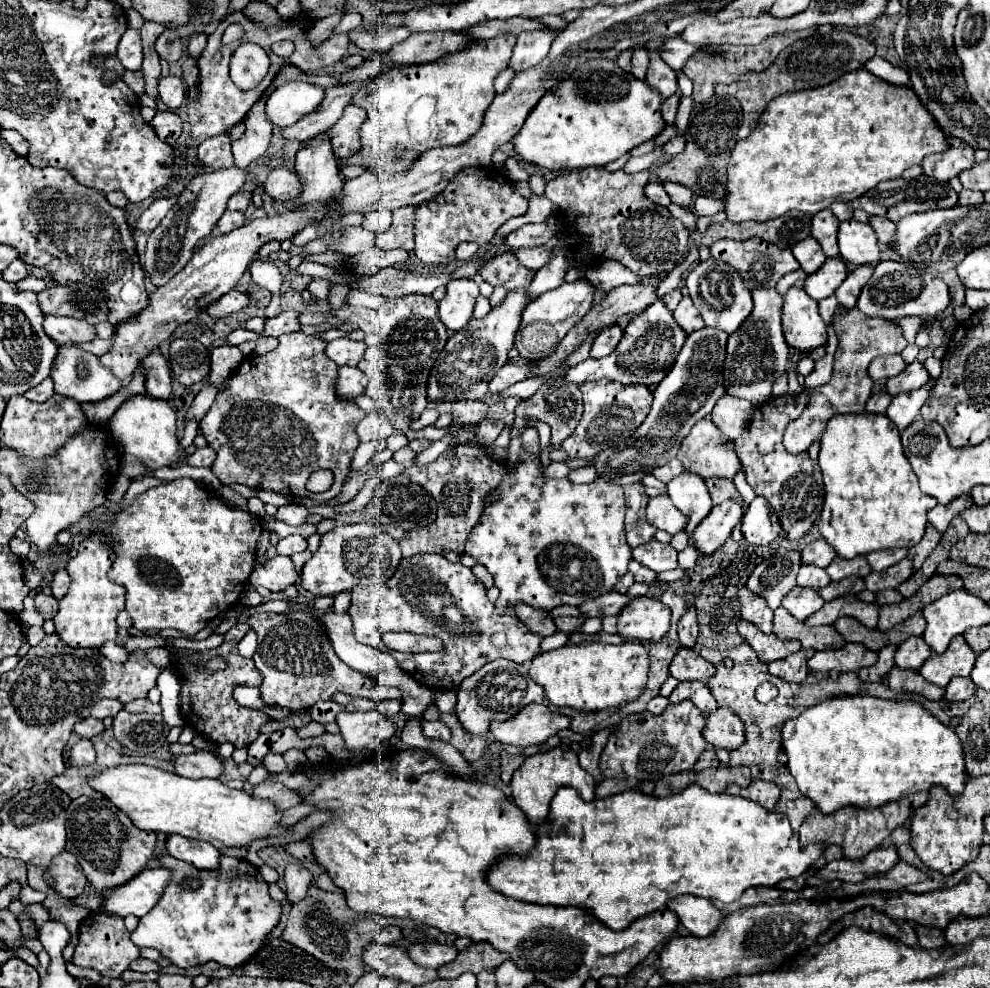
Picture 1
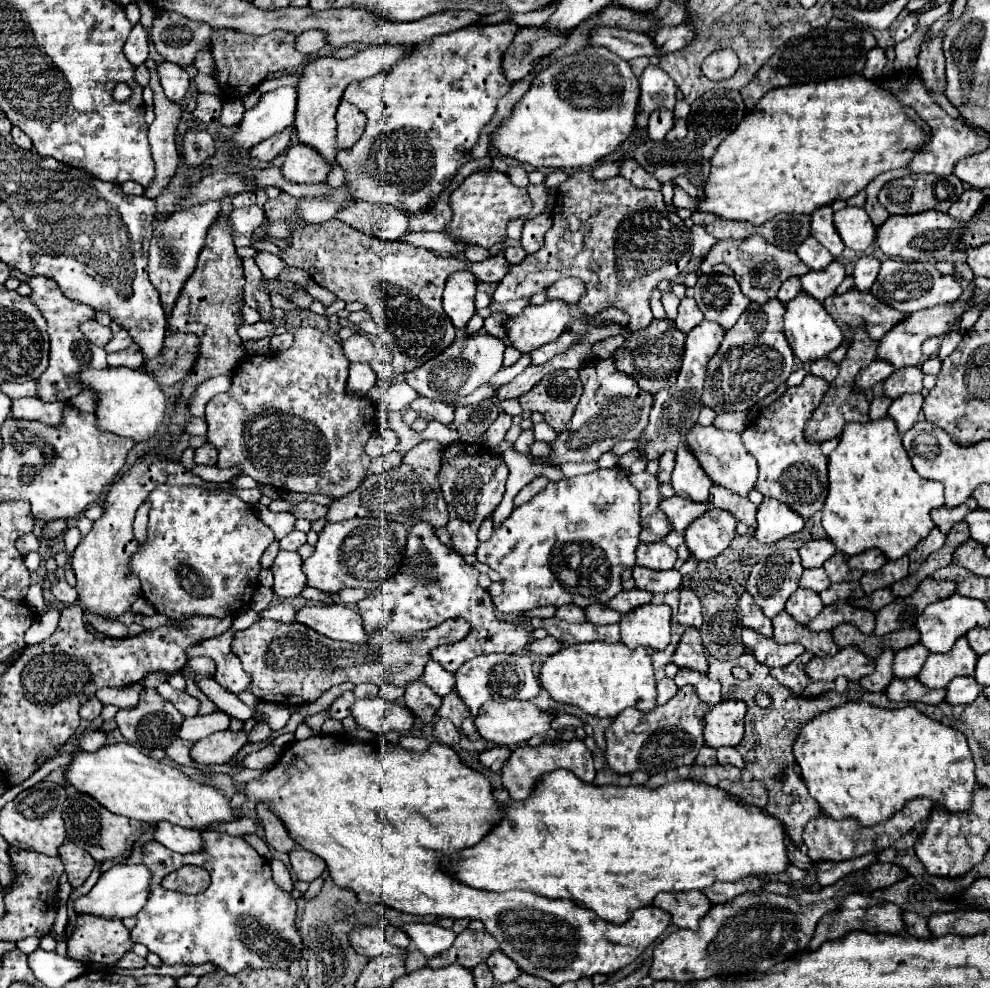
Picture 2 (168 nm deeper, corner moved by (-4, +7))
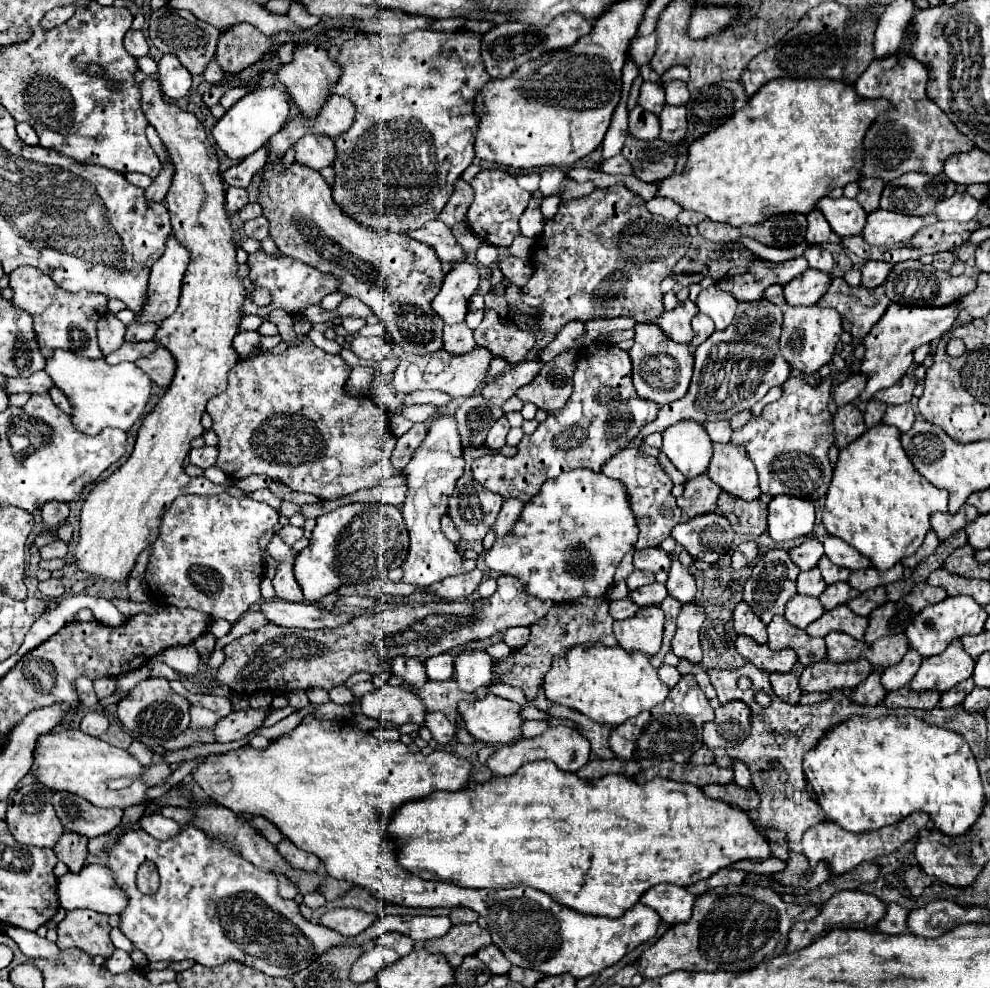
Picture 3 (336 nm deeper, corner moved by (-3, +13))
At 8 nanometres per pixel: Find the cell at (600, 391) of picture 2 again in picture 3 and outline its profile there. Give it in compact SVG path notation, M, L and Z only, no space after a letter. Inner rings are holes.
M593 342L589 346L583 346L575 356L577 368L573 372L573 394L567 400L567 404L561 410L549 412L547 420L539 424L539 428L523 436L519 442L519 452L513 458L507 458L503 454L485 454L477 458L471 466L475 482L479 482L483 488L507 498L517 498L523 504L527 504L543 486L545 480L557 478L559 474L573 470L573 468L589 468L593 472L599 472L601 466L613 458L619 450L627 448L629 442L639 434L639 430L653 422L657 418L657 406L653 402L647 402L635 394L635 388L631 386L631 358L627 350L621 350L615 344L607 342Z

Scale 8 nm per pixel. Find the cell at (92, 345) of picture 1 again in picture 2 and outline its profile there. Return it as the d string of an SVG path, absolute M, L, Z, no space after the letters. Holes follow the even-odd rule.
M120 330L120 332L116 332L116 334L112 336L112 340L110 340L110 352L124 350L124 348L128 348L130 344L132 344L132 338L128 336L128 332Z

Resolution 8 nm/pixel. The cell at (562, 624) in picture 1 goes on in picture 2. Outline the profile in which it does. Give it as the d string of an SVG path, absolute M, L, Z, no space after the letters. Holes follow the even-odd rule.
M590 604L588 608L584 608L584 614L588 620L592 620L592 624L612 624L612 622L620 622L622 618L618 612L612 612L602 604Z

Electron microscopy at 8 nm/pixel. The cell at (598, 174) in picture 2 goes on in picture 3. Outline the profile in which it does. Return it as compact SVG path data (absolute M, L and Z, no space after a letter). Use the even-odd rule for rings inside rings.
M567 176L567 186L565 190L561 192L561 200L575 200L575 198L581 198L581 196L587 196L591 194L591 190L595 188L593 182L575 182L573 178Z

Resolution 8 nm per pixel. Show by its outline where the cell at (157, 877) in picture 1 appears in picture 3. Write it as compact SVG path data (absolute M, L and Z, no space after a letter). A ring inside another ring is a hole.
M89 864L81 872L67 872L57 878L59 904L65 910L87 908L101 914L119 914L127 906L125 894L111 882L107 866Z

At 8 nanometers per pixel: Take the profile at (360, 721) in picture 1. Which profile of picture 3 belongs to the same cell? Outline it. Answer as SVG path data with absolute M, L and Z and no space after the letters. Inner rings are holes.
M385 684L383 688L365 694L361 700L363 700L363 714L381 722L421 724L427 714L421 698L405 686Z

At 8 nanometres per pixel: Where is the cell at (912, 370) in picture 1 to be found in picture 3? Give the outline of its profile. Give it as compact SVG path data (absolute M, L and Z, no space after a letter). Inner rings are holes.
M903 376L895 386L887 388L887 390L879 390L879 394L875 394L875 400L885 402L887 406L905 404L913 398L913 388L915 388L915 378L913 376Z

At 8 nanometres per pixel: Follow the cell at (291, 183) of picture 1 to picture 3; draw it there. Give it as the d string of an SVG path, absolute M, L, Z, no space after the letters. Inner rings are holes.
M307 134L297 142L297 154L295 160L299 164L305 164L313 170L321 170L325 166L331 166L335 160L335 146L329 136L323 134Z

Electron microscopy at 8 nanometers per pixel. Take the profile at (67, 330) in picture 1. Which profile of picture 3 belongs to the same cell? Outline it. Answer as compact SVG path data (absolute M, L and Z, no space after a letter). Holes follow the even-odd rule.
M105 314L99 320L99 348L103 356L115 352L125 342L125 330L127 326L119 322L113 314Z

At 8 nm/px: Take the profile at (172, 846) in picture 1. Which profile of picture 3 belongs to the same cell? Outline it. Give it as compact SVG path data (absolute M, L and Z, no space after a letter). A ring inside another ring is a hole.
M161 814L143 816L143 818L137 822L137 826L139 826L143 832L155 836L157 840L173 838L173 836L179 834L179 830L181 830L181 826L179 826L175 820L169 820L169 818L165 818L165 816L161 816Z

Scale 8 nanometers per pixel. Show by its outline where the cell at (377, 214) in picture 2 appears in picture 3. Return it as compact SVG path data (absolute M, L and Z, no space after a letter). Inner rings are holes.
M439 220L429 222L427 226L423 226L423 230L411 230L409 236L423 242L423 244L427 244L427 246L431 246L437 252L437 258L443 264L455 264L455 262L467 260L467 254L457 244L451 228L445 226Z

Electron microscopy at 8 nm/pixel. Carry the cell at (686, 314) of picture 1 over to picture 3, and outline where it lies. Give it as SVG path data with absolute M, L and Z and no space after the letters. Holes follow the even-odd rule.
M691 300L679 302L673 310L663 310L659 318L649 320L649 324L657 324L667 338L679 344L689 344L693 340L691 320L697 314L697 306Z

